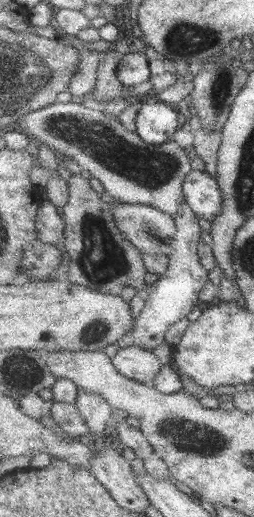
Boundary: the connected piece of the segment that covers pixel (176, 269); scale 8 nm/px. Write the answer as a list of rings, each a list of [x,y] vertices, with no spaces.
[[[186,200],[182,201],[182,208],[178,209],[175,220],[177,224],[176,236],[174,236],[174,243],[170,244],[172,251],[169,253],[168,270],[159,275],[159,278],[152,285],[148,285],[150,294],[144,311],[134,324],[134,330],[130,330],[130,334],[126,334],[117,342],[119,349],[142,346],[146,350],[152,350],[156,346],[160,346],[170,327],[176,322],[188,318],[200,304],[200,291],[209,284],[209,280],[208,271],[201,263],[201,256],[199,255],[202,228],[200,228],[198,219],[199,216],[190,208]]]

